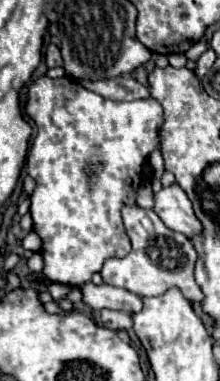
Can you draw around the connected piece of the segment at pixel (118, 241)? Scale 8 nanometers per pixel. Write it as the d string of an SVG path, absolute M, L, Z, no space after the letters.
M44 75L28 89L26 113L36 121L38 127L38 133L28 149L26 171L36 179L36 189L30 197L30 215L34 219L34 231L42 239L40 253L46 263L44 275L54 283L78 287L80 283L90 281L106 259L124 257L130 251L120 207L136 203L144 163L148 155L160 147L162 107L152 97L130 103L112 101L80 87L70 77L50 79Z

